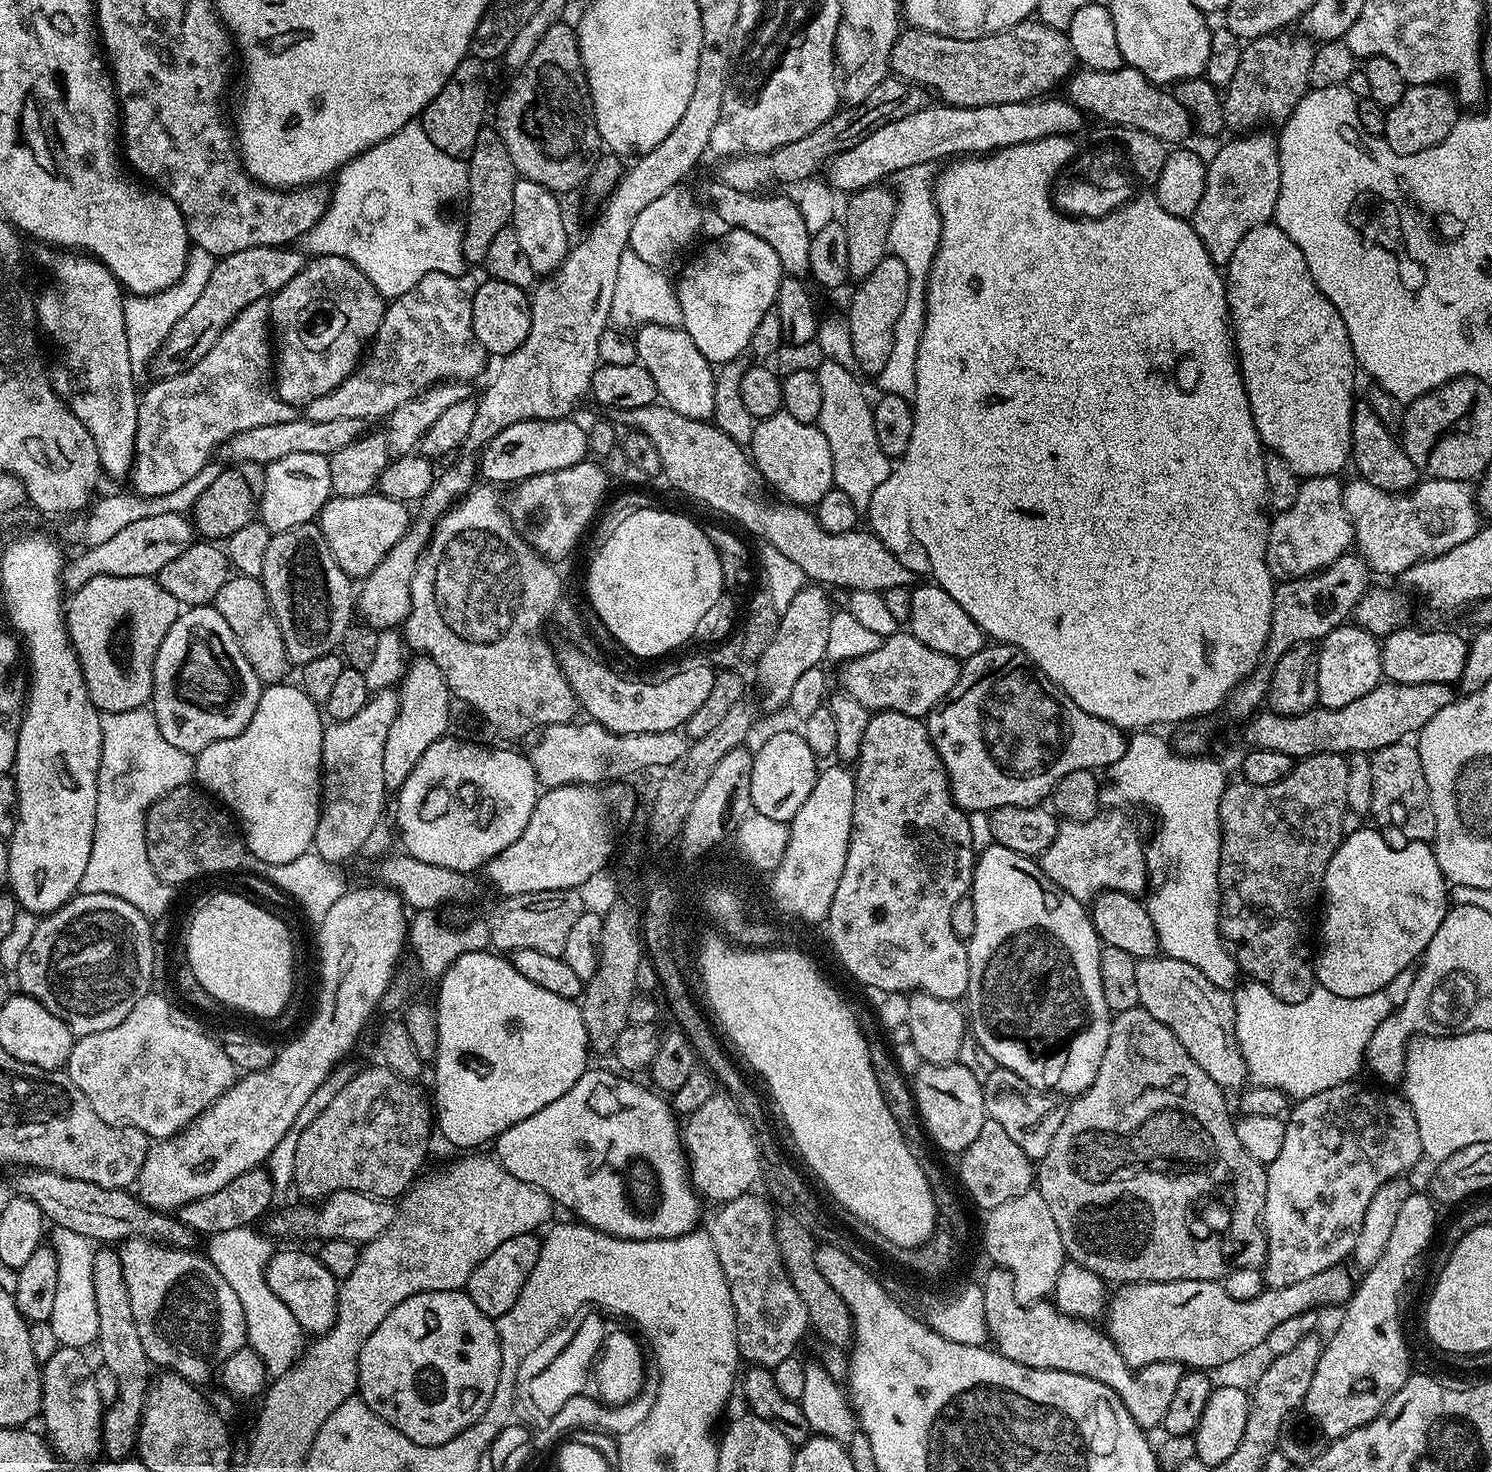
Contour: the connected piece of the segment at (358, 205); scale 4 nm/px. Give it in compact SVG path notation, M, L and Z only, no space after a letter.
M413 122L402 126L402 130L398 130L394 134L390 134L390 138L386 138L382 142L378 142L370 150L366 150L361 156L356 156L348 163L347 166L341 168L335 177L335 188L331 191L328 202L328 209L322 214L322 218L315 226L308 231L302 238L302 248L309 257L318 256L337 256L338 258L346 258L354 266L358 266L358 270L362 270L362 274L366 274L368 281L376 287L380 295L385 298L395 298L406 294L410 290L414 290L414 286L418 286L418 282L422 282L422 278L426 278L426 274L431 272L445 272L451 276L463 277L465 275L466 261L464 251L462 250L462 240L464 233L461 225L444 224L444 216L440 211L447 206L451 200L456 200L465 195L468 186L468 166L465 161L454 158L450 154L446 154L442 150L438 150L438 146L434 146L434 142L430 142L430 134L426 134L423 123Z

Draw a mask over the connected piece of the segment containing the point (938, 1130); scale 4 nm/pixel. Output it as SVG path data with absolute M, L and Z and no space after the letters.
M964 1062L955 1064L921 1063L916 1072L916 1081L910 1087L915 1097L916 1111L923 1121L931 1143L944 1152L959 1154L974 1142L986 1119L984 1110L984 1085L981 1077L975 1076Z

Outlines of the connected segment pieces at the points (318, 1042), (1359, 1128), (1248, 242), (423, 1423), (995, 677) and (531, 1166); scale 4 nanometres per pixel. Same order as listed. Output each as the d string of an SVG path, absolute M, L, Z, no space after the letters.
M314 1014L309 1019L304 1033L294 1037L284 1049L280 1048L265 1069L243 1073L235 1084L231 1084L183 1132L168 1140L157 1140L149 1147L146 1162L142 1162L140 1176L135 1182L135 1187L140 1188L138 1199L149 1208L155 1208L157 1212L172 1214L183 1204L189 1204L198 1198L206 1198L206 1194L214 1194L214 1190L222 1190L222 1186L226 1186L226 1182L234 1182L238 1174L246 1174L246 1170L261 1167L271 1156L274 1146L278 1146L278 1142L286 1138L290 1126L294 1126L298 1110L302 1110L302 1106L310 1102L310 1094L314 1094L318 1086L322 1086L330 1079L336 1063L351 1050L361 1032L367 1029L369 1022L369 1020L320 1020Z
M1349 1082L1330 1086L1330 1090L1322 1090L1313 1096L1303 1097L1296 1109L1293 1107L1287 1113L1284 1129L1286 1138L1282 1142L1282 1150L1278 1153L1278 1158L1267 1165L1266 1171L1266 1198L1264 1199L1264 1211L1262 1213L1262 1223L1264 1226L1264 1236L1268 1239L1268 1253L1262 1265L1262 1275L1265 1285L1270 1288L1281 1288L1282 1286L1294 1286L1294 1282L1302 1282L1302 1278L1311 1278L1314 1274L1322 1274L1322 1270L1337 1267L1341 1262L1347 1261L1351 1257L1358 1234L1362 1230L1362 1218L1366 1218L1366 1206L1374 1198L1374 1194L1387 1180L1395 1180L1403 1177L1407 1168L1415 1166L1422 1160L1424 1151L1422 1150L1422 1138L1418 1138L1418 1122L1414 1118L1412 1108L1403 1095L1395 1096L1392 1092L1379 1092L1376 1088L1367 1088L1361 1082Z
M1274 222L1263 224L1262 226L1254 226L1254 230L1250 230L1250 234L1246 234L1246 238L1242 238L1242 242L1238 242L1237 248L1234 250L1234 258L1230 258L1230 262L1226 265L1226 287L1228 290L1228 306L1230 309L1230 327L1234 333L1234 347L1236 349L1237 357L1240 361L1240 373L1244 379L1244 389L1248 395L1250 402L1250 410L1254 418L1254 426L1260 435L1260 442L1265 449L1270 452L1277 452L1279 456L1286 462L1290 462L1290 470L1294 470L1297 476L1307 478L1310 476L1335 476L1343 473L1344 467L1349 467L1350 457L1352 454L1352 405L1354 397L1352 397L1352 387L1356 384L1356 372L1358 376L1358 365L1356 363L1356 356L1352 353L1352 343L1346 334L1346 322L1342 322L1342 314L1338 314L1338 310L1330 302L1330 298L1326 298L1326 294L1322 294L1322 290L1316 288L1314 278L1310 278L1310 270L1306 266L1306 258L1302 258L1302 250L1298 250L1298 246L1294 246L1294 242L1290 242L1290 238L1282 229Z
M467 1291L414 1294L406 1298L406 1302L398 1302L398 1306L382 1318L382 1326L360 1347L358 1396L378 1418L406 1434L410 1442L438 1446L450 1442L486 1414L498 1386L501 1362L500 1339L493 1317L482 1314Z
M999 642L989 643L978 654L974 654L969 660L963 661L960 677L954 686L954 690L950 690L950 694L946 699L928 713L926 723L932 744L938 750L938 754L944 763L944 769L948 775L948 785L952 791L954 802L969 814L975 814L975 812L987 814L993 808L1001 808L1002 806L1026 806L1030 808L1043 805L1051 797L1052 787L1062 778L1066 778L1066 774L1083 768L1106 769L1114 762L1118 762L1118 758L1122 758L1122 754L1126 754L1126 746L1128 745L1128 736L1125 735L1122 729L1102 718L1094 718L1094 714L1086 714L1086 710L1082 710L1082 706L1078 706L1078 702L1071 700L1065 692L1060 691L1058 685L1050 682L1050 678L1046 678L1046 674L1033 664L1023 650L1014 647L1013 644L1001 644Z
M594 1068L584 1071L562 1098L497 1136L496 1159L514 1178L540 1188L589 1228L623 1240L661 1240L693 1231L699 1225L696 1223L702 1200L689 1180L682 1128L676 1125L673 1105L651 1087L643 1088L632 1080L619 1080L612 1072Z

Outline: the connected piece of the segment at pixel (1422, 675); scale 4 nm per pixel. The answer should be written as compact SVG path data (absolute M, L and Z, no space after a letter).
M1401 626L1383 637L1380 649L1383 679L1393 684L1442 682L1455 685L1466 670L1469 641L1456 632L1422 632L1408 627Z

